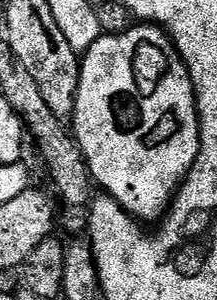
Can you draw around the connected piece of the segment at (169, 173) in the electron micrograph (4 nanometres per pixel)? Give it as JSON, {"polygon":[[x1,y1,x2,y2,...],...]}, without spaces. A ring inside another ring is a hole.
{"polygon":[[138,23,130,26,125,32,102,34,100,38,84,53,80,61,81,77,77,83,77,97,73,103,71,113,71,131,73,138,85,155,85,165,89,168,90,177,95,181,96,187,106,196,110,196,120,208,124,208,130,216,138,221,145,220,160,221,166,215,175,193,181,187,183,181,188,177,189,171,193,169,193,163,197,161,197,155,201,149,201,126,197,123,196,97,193,95,193,83,185,65,181,63,176,51,171,47,171,41,160,27]]}

